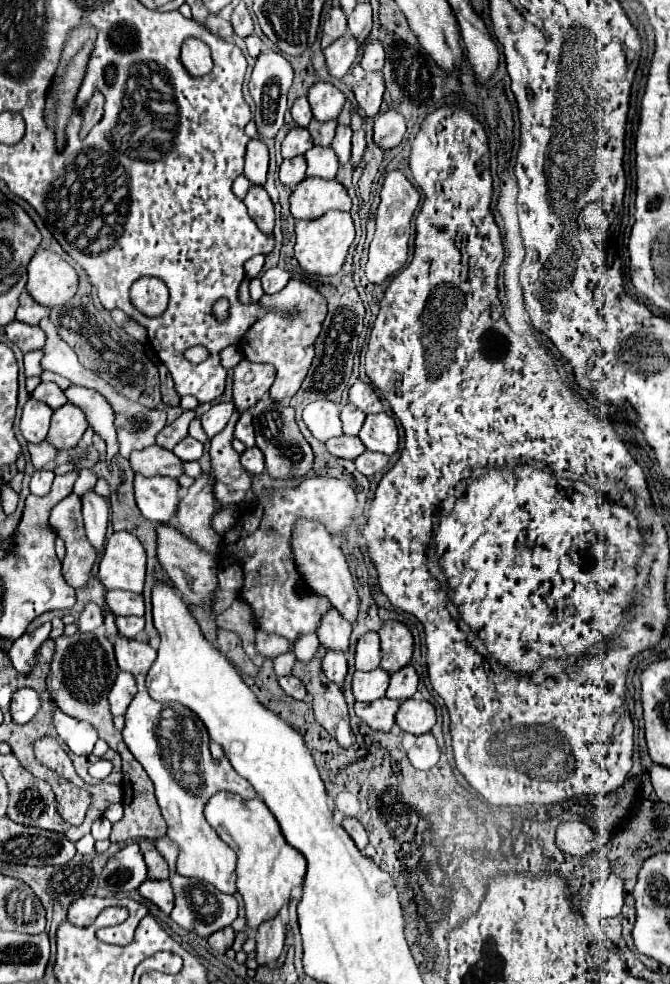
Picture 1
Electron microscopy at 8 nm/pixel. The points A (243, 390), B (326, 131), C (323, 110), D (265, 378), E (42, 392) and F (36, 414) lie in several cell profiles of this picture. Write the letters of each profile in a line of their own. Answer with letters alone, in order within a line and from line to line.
A D
B
C
E
F

